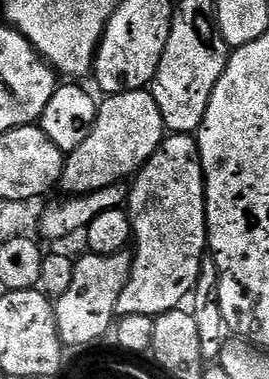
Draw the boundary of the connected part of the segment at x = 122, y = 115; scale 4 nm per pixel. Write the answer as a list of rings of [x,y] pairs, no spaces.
[[[150,91],[107,96],[104,101],[99,104],[97,122],[93,122],[89,138],[85,138],[85,142],[81,142],[81,146],[63,161],[58,187],[64,188],[68,197],[84,196],[105,186],[130,181],[158,150],[165,137],[161,110]]]

